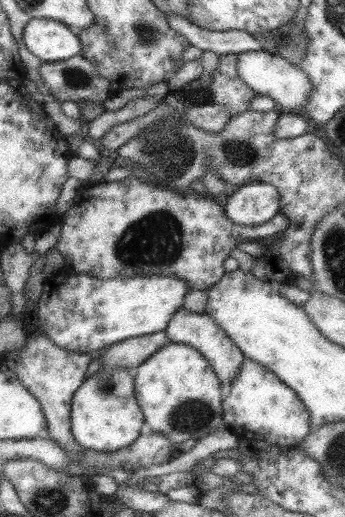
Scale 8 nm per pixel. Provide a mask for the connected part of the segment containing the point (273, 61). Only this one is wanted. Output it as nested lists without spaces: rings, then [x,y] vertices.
[[[267,51],[244,52],[237,55],[237,74],[239,78],[257,95],[265,95],[275,101],[281,113],[300,112],[311,92],[308,76],[298,67],[281,56]]]

